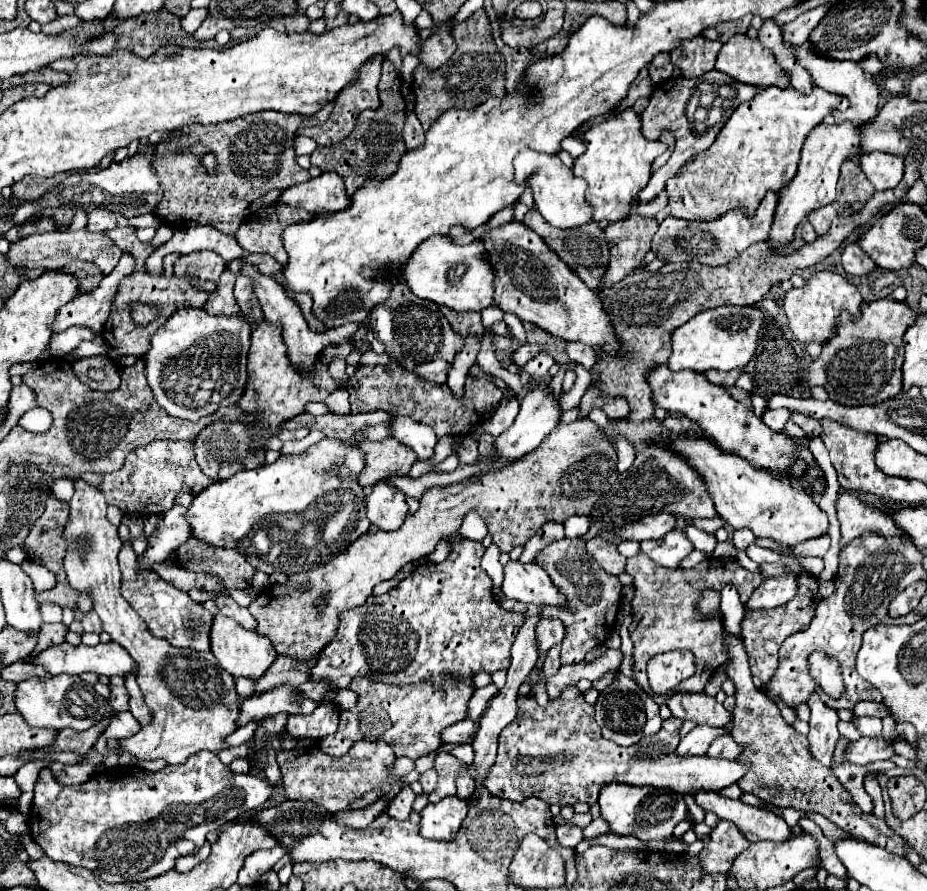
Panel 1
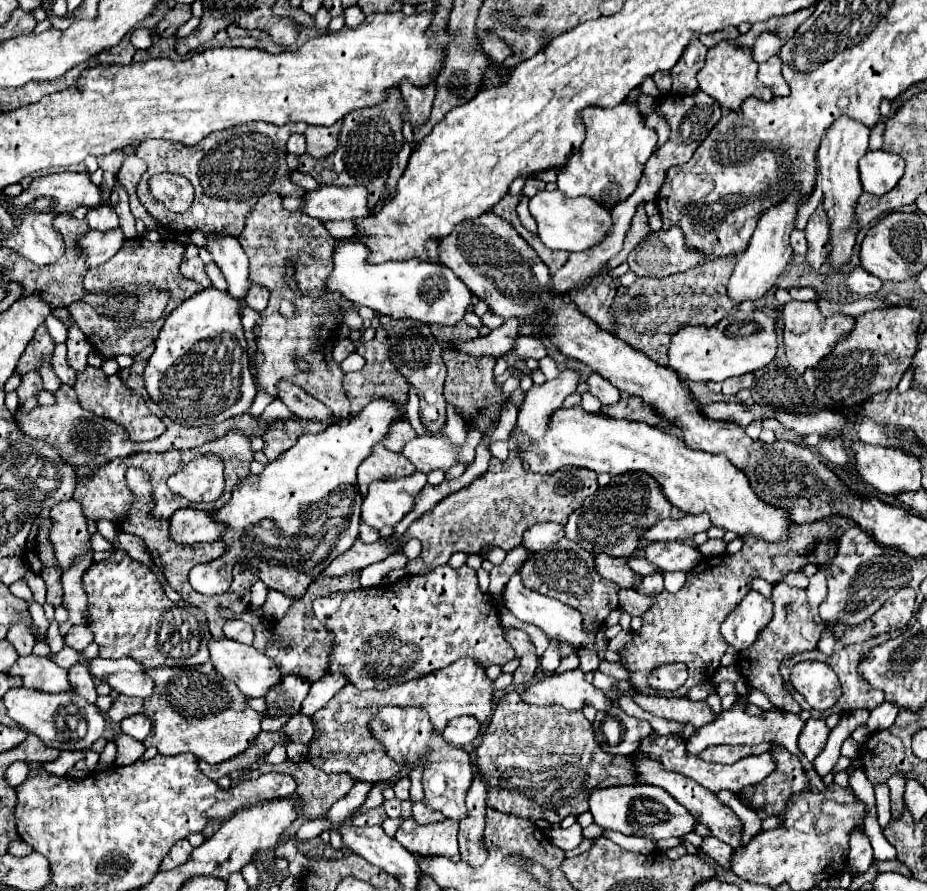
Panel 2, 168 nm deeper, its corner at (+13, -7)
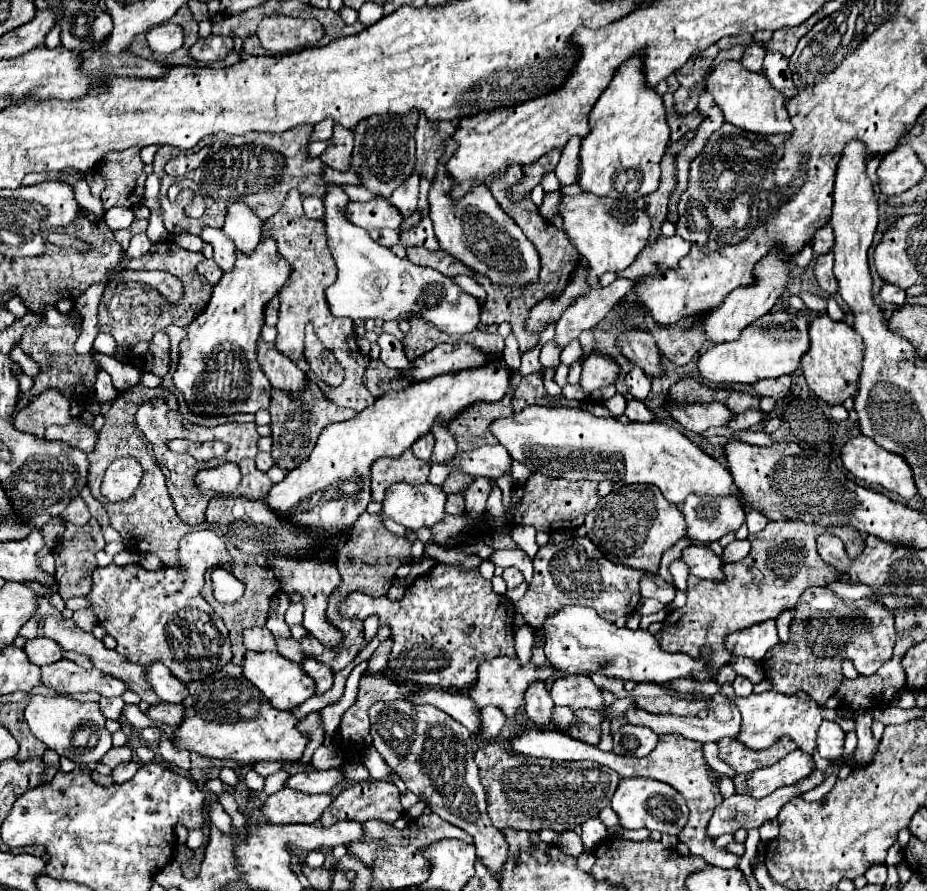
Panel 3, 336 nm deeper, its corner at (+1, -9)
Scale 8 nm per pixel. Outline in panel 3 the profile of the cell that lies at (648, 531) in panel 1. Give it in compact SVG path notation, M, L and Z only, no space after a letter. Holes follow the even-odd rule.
M690 494L682 512L687 523L686 536L700 544L710 544L728 532L736 532L746 518L742 504L732 496L714 498Z

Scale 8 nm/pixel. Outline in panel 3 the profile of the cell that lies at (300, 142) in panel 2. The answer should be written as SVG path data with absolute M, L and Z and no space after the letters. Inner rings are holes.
M324 120L324 122L316 124L314 132L310 136L310 142L314 142L314 140L328 140L332 136L332 126L334 126L332 120Z

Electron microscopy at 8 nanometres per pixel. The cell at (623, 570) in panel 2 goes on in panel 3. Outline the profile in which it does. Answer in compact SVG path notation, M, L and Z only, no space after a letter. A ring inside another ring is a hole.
M644 572L642 580L640 580L640 594L642 594L642 598L656 598L662 604L670 604L674 600L676 588L666 584L658 574Z

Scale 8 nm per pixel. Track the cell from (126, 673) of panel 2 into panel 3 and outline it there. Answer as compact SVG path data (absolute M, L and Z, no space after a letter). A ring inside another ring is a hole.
M148 664L144 666L148 686L164 700L164 702L182 702L188 694L186 684L180 682L164 664Z

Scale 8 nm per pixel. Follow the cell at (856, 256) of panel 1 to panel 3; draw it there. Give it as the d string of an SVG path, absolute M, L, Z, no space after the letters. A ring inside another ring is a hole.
M886 282L886 284L880 288L878 298L880 298L882 302L890 302L890 304L902 306L904 300L906 300L906 294L904 294L904 290L902 290L900 286L894 286L894 284L888 284L888 282Z

